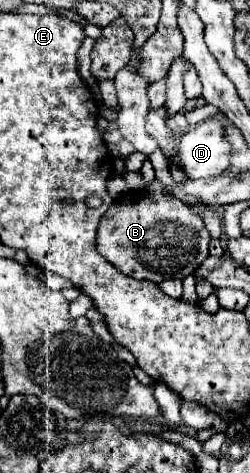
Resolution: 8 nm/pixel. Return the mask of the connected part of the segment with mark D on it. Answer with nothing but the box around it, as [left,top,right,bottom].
[177,120,229,180]

